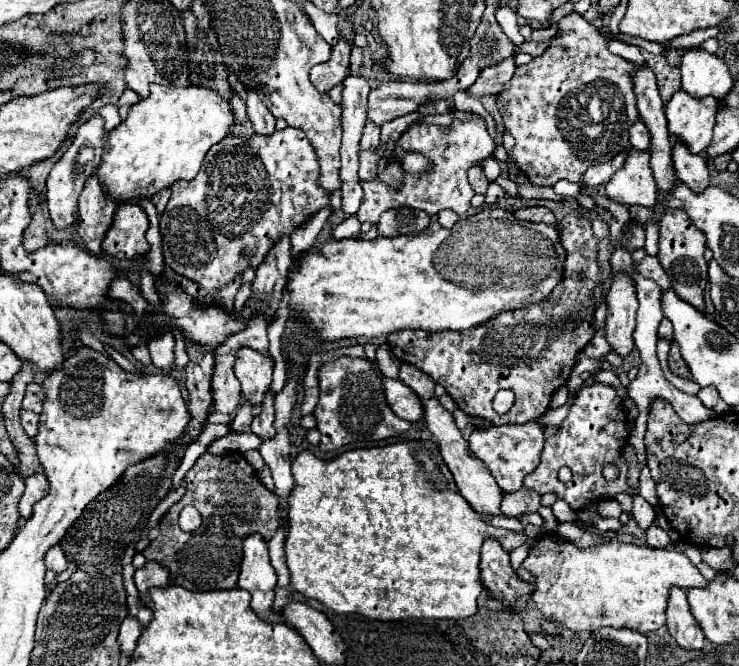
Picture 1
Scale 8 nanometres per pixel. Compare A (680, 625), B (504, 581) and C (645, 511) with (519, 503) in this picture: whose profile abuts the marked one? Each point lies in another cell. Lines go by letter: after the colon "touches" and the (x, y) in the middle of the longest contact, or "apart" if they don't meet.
A: apart
B: apart
C: apart

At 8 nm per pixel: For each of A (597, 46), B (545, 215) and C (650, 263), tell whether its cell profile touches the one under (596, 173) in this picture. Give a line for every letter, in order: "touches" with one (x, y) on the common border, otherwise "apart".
A: touches (599, 164)
B: apart
C: apart

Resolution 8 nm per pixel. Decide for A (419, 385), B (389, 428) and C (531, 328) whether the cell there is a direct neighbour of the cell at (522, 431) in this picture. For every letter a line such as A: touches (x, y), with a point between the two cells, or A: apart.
A: touches (485, 465)
B: apart
C: touches (513, 423)

